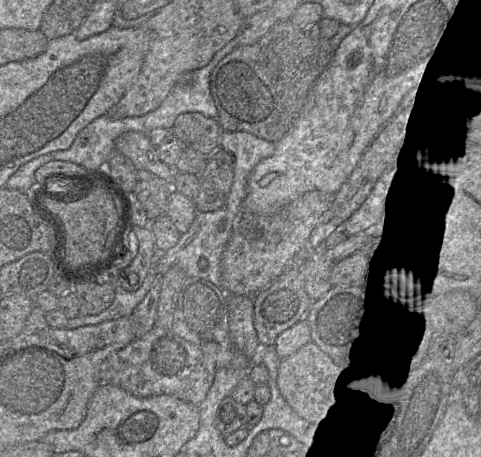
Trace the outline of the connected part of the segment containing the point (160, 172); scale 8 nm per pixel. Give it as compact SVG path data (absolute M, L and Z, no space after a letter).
M139 131L122 133L115 140L115 152L129 158L136 170L151 172L171 185L176 170L159 159L147 134Z

